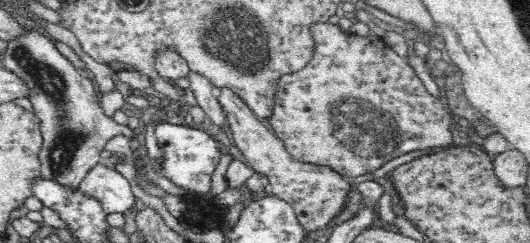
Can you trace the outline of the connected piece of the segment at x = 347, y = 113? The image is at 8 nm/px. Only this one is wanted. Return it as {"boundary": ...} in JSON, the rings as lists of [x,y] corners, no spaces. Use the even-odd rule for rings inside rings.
{"boundary":[[[328,22],[310,26],[314,37],[314,56],[298,72],[278,79],[272,118],[264,120],[275,136],[282,140],[295,161],[328,167],[344,177],[358,177],[374,171],[402,154],[424,149],[452,148],[450,124],[456,118],[448,114],[439,98],[431,96],[405,58],[374,35],[374,40],[356,38],[340,32]]]}

